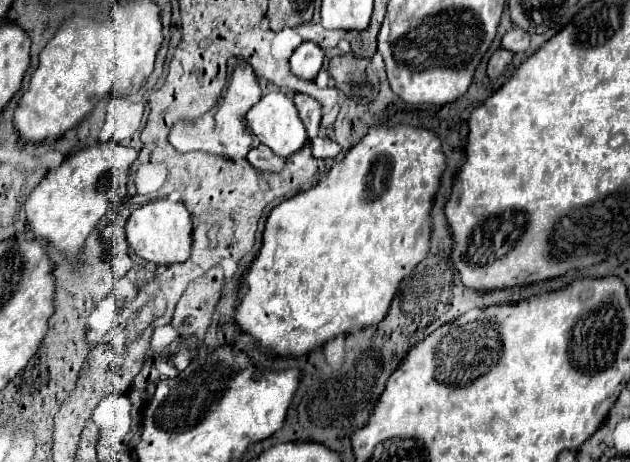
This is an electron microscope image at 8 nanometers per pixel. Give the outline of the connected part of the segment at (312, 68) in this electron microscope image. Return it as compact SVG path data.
M305 40L291 56L291 70L303 80L313 80L323 64L323 50L313 40Z

